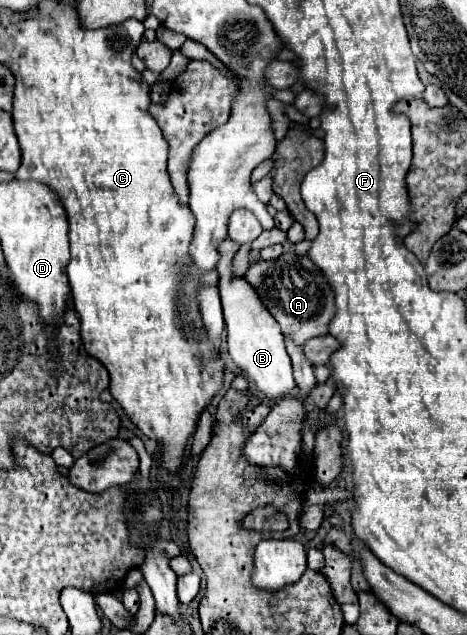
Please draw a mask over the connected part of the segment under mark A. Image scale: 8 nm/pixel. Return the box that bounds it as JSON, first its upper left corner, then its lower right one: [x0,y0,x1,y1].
[245,252,333,344]

